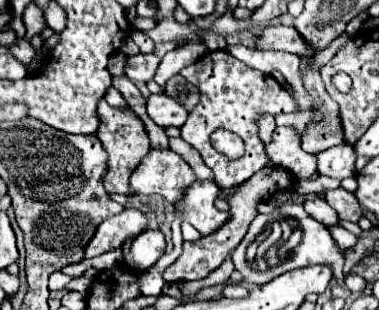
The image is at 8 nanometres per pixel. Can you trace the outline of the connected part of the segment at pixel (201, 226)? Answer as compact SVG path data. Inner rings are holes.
M194 181L172 205L174 213L182 217L182 221L194 225L202 235L210 235L228 221L228 213L218 213L214 207L216 195L218 185L214 181Z

